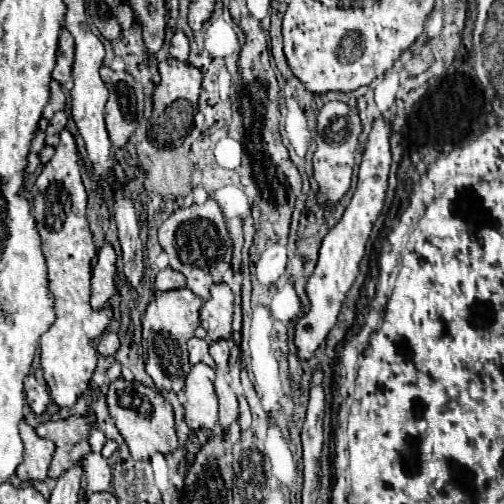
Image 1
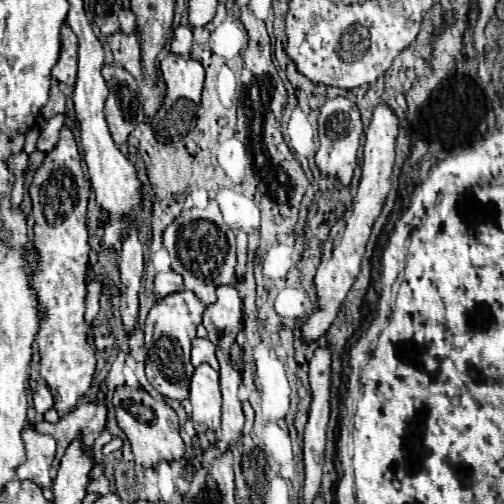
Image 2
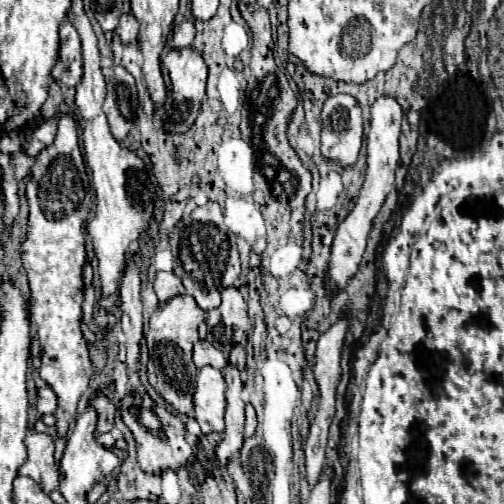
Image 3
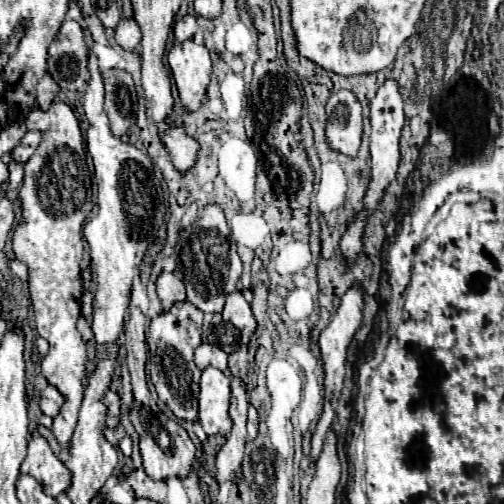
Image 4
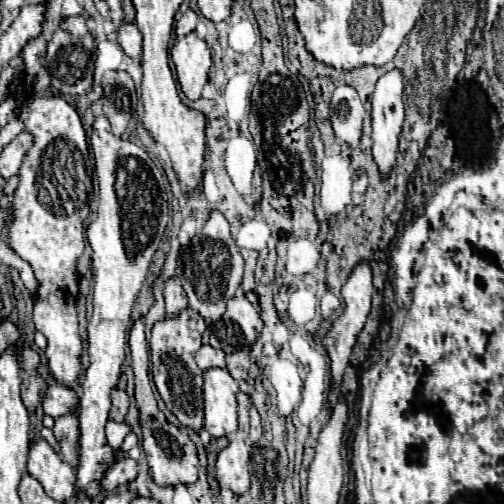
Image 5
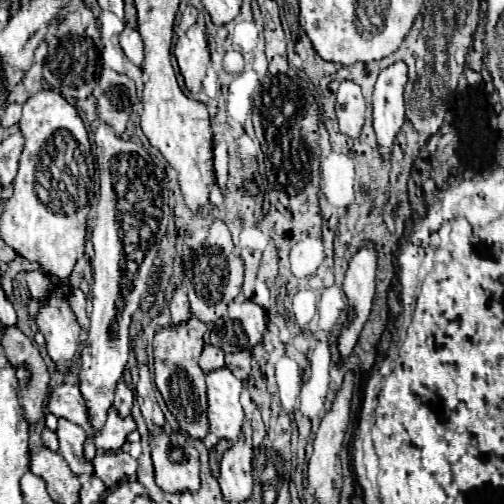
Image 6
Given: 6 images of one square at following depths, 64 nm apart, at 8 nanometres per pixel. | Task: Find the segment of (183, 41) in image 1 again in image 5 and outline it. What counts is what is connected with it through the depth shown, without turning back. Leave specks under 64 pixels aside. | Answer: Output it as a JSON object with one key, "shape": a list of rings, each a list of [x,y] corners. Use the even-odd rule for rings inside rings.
{"shape":[[[188,8],[188,10],[182,14],[182,18],[176,22],[176,36],[178,36],[178,38],[186,36],[188,32],[192,32],[192,30],[196,28],[196,24],[198,24],[198,14]]]}

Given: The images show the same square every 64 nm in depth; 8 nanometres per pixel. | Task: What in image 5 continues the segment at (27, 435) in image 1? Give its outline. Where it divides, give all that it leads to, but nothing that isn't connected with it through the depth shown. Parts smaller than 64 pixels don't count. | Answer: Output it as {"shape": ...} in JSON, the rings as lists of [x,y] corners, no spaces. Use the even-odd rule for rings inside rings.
{"shape":[[[46,440],[30,446],[28,472],[44,486],[44,492],[56,502],[68,502],[76,496],[76,472],[66,464]]]}

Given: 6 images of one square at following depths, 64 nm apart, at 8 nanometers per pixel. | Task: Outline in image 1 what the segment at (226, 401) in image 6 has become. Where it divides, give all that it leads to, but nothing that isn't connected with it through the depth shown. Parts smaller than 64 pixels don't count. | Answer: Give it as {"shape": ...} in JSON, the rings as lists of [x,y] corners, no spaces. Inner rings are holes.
{"shape":[[[206,364],[192,366],[184,394],[186,424],[192,430],[212,430],[218,424],[218,396],[214,390],[214,370]]]}

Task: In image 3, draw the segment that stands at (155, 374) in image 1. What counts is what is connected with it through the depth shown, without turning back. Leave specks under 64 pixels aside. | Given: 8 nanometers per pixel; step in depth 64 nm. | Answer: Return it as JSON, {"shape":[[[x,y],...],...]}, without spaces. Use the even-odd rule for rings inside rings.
{"shape":[[[176,296],[162,304],[148,322],[146,342],[150,352],[148,380],[154,390],[180,414],[190,414],[194,408],[194,390],[198,368],[192,362],[192,346],[198,340],[198,326],[204,322],[204,310],[192,300],[192,296]]]}

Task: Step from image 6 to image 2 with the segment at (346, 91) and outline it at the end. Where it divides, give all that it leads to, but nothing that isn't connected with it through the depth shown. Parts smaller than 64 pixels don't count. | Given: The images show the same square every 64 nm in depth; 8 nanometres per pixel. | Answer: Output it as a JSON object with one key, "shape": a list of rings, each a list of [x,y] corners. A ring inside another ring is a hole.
{"shape":[[[336,96],[336,98],[326,100],[324,106],[320,108],[318,132],[320,132],[320,146],[316,152],[316,164],[320,172],[328,176],[338,176],[338,180],[344,186],[350,184],[352,172],[356,168],[356,150],[362,136],[362,120],[360,120],[358,106],[346,96]]]}

